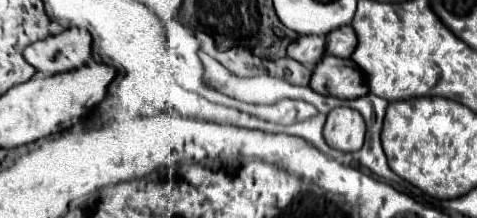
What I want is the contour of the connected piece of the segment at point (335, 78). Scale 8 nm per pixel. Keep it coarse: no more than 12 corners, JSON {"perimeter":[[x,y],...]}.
{"perimeter":[[324,55],[310,87],[320,95],[358,99],[366,77],[352,59]]}

